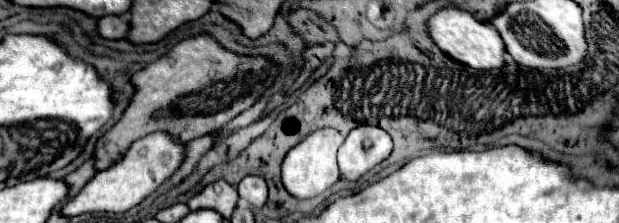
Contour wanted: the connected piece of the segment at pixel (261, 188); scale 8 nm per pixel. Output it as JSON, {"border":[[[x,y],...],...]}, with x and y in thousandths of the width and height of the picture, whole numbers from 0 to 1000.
{"border":[[[399,785],[389,821],[386,821],[386,883],[396,892],[402,919],[409,928],[425,928],[428,892],[431,892],[431,821],[428,803],[415,794],[415,785]]]}

